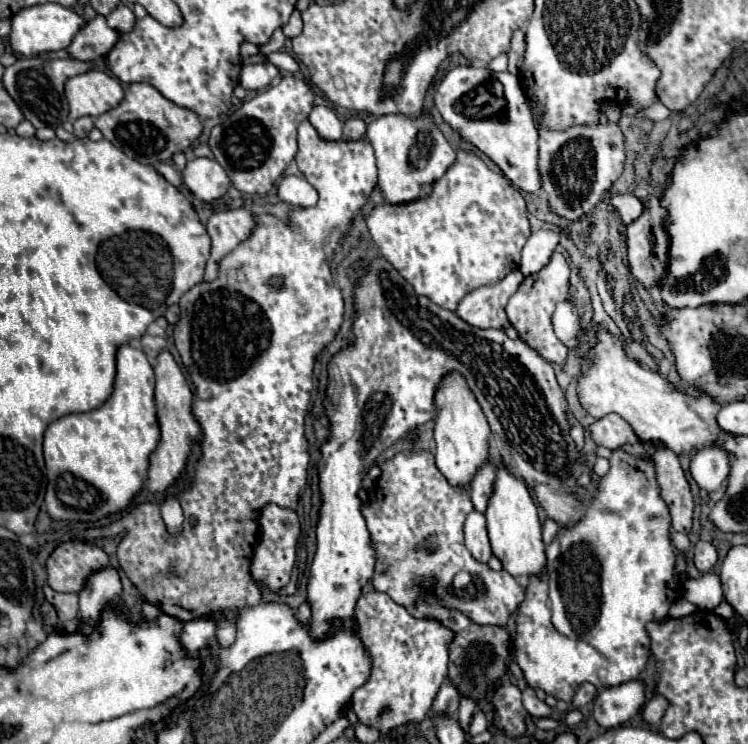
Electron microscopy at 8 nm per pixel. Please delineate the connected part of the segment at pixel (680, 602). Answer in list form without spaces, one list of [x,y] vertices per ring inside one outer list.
[[[678,599],[673,602],[669,609],[669,616],[672,618],[681,618],[688,616],[698,610],[694,604],[686,601],[685,599]]]

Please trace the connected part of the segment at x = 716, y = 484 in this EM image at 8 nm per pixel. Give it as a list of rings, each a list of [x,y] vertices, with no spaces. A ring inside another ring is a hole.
[[[707,448],[695,452],[689,472],[691,478],[697,482],[697,486],[705,492],[715,492],[723,488],[729,476],[727,452],[721,452],[719,448]]]

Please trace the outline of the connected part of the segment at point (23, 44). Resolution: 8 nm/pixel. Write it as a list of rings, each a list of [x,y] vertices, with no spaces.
[[[39,4],[37,8],[23,8],[17,16],[11,18],[11,34],[7,36],[9,46],[15,54],[35,56],[41,52],[57,52],[71,44],[77,30],[83,26],[83,18],[79,18],[71,8],[61,4]]]

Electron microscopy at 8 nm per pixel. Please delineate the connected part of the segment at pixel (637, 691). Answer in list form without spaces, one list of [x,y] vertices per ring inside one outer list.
[[[625,682],[615,688],[605,688],[595,698],[595,720],[603,728],[617,728],[639,712],[645,702],[641,682]]]

